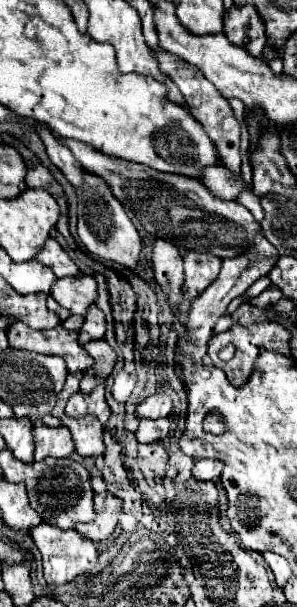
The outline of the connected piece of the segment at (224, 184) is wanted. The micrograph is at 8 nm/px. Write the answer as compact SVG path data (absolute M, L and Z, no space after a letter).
M220 163L220 165L212 165L204 169L204 179L202 183L216 195L228 201L234 201L238 197L238 193L242 191L242 179L234 179L232 173Z

